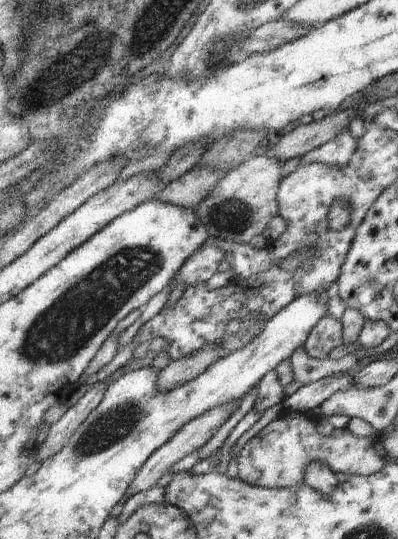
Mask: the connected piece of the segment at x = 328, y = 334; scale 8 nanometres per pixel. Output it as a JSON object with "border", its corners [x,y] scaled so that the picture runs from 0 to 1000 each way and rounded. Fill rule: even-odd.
{"border":[[[824,581],[791,610],[781,616],[774,635],[779,657],[791,666],[822,666],[822,659],[867,640],[867,625],[862,625],[862,599],[847,592],[837,592]]]}

